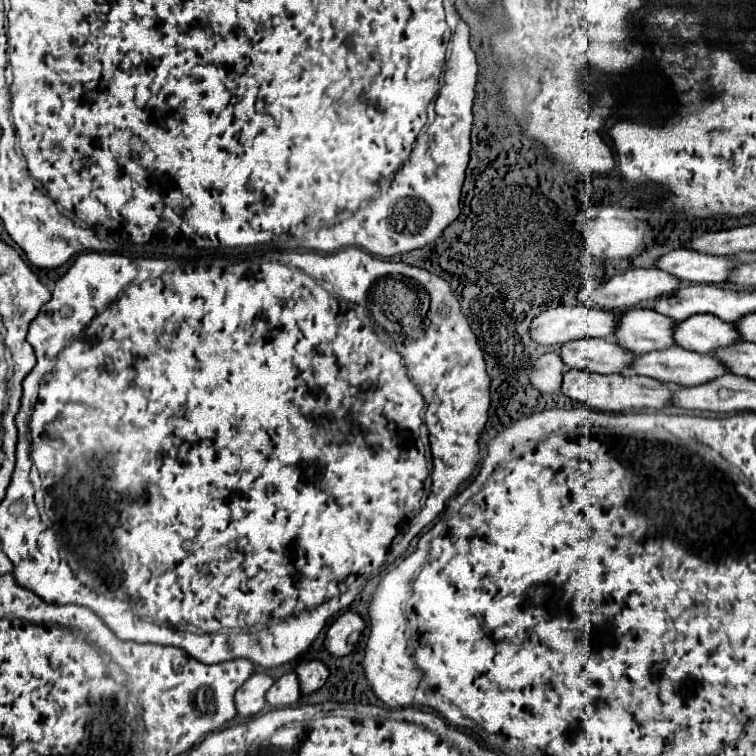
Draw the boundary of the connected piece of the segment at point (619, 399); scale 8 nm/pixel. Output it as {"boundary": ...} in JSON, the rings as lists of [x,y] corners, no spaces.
{"boundary":[[[566,371],[562,377],[560,393],[586,403],[592,409],[598,411],[632,411],[632,409],[662,409],[666,407],[666,397],[670,397],[670,389],[666,383],[652,381],[650,377],[638,377],[638,375],[622,375],[622,373],[610,373],[600,375],[592,371]]]}

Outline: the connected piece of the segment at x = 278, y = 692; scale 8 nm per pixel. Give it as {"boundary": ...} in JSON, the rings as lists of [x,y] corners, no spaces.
{"boundary":[[[286,673],[282,675],[266,693],[266,703],[270,707],[290,707],[300,699],[300,689],[298,689],[298,679],[296,673]]]}

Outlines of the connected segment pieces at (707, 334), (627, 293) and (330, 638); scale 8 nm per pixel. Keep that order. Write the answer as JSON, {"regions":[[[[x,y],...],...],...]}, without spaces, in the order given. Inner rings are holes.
{"regions":[[[[694,315],[674,325],[674,345],[694,351],[694,353],[710,353],[714,347],[726,347],[738,341],[738,333],[734,323],[718,321],[718,317],[710,315]]],[[[648,267],[648,269],[632,269],[632,271],[626,271],[626,273],[620,273],[620,275],[610,277],[602,287],[596,287],[588,295],[588,299],[586,299],[586,291],[580,291],[578,293],[578,299],[586,307],[618,313],[618,311],[624,311],[628,307],[636,307],[642,301],[652,301],[652,299],[658,299],[662,295],[670,295],[674,289],[678,289],[678,283],[680,281],[676,277],[670,277],[668,273],[662,273],[662,271],[654,269],[654,267]]],[[[348,611],[348,613],[340,615],[330,625],[330,629],[326,631],[324,649],[334,657],[344,657],[344,655],[352,653],[352,649],[358,643],[358,637],[360,637],[362,631],[364,631],[362,617]]]]}

